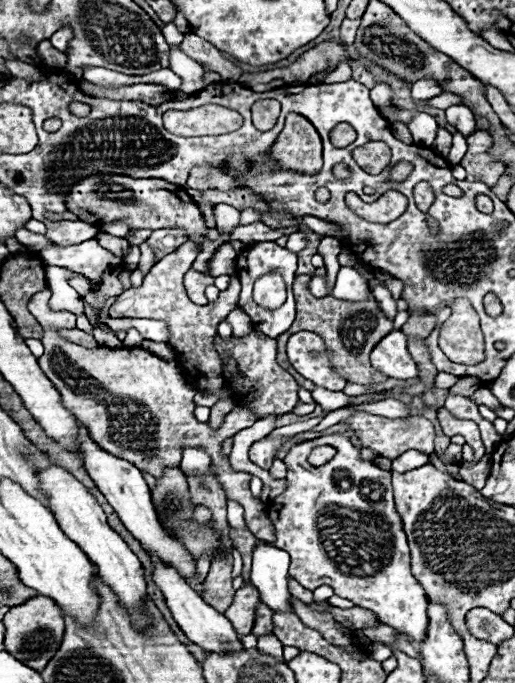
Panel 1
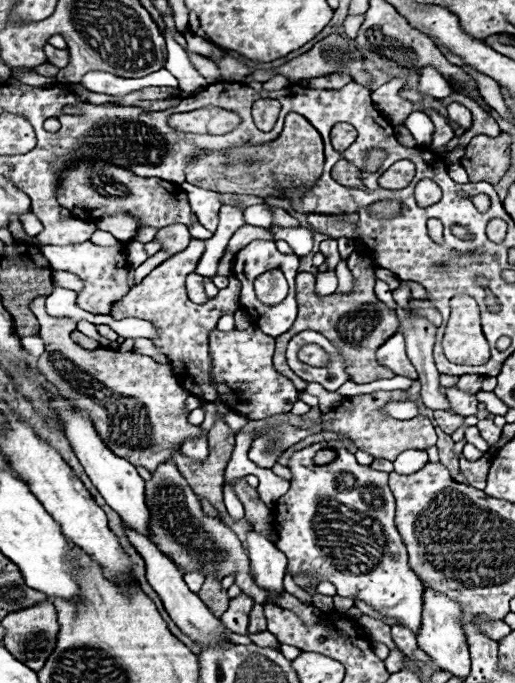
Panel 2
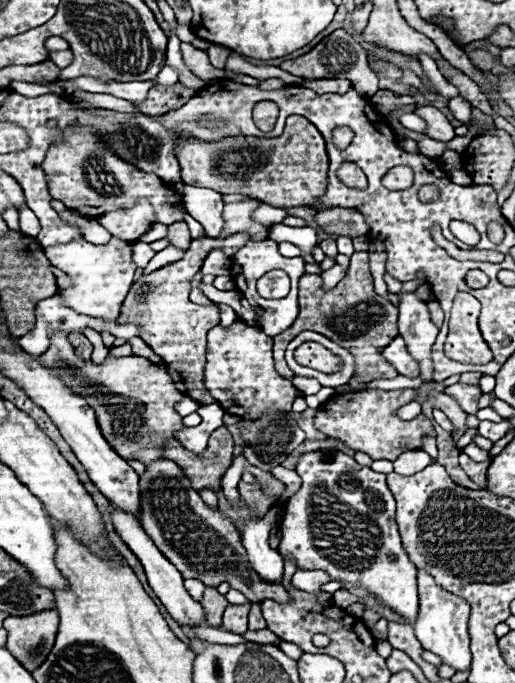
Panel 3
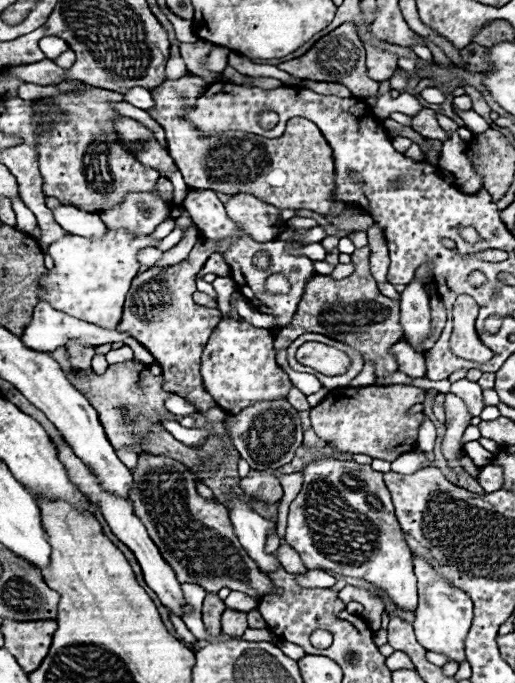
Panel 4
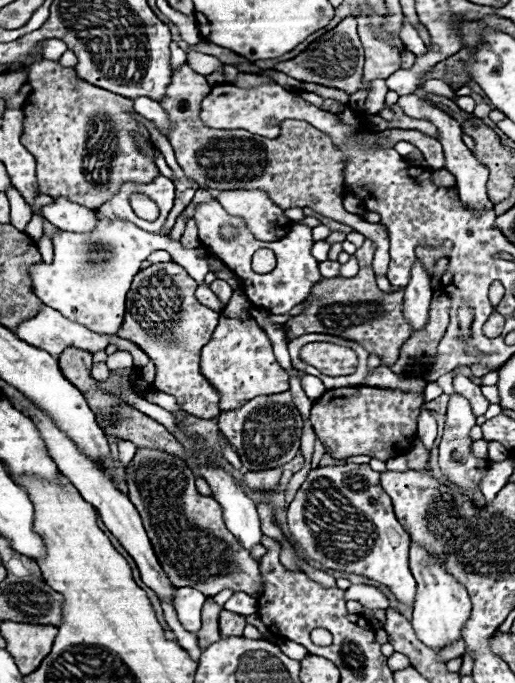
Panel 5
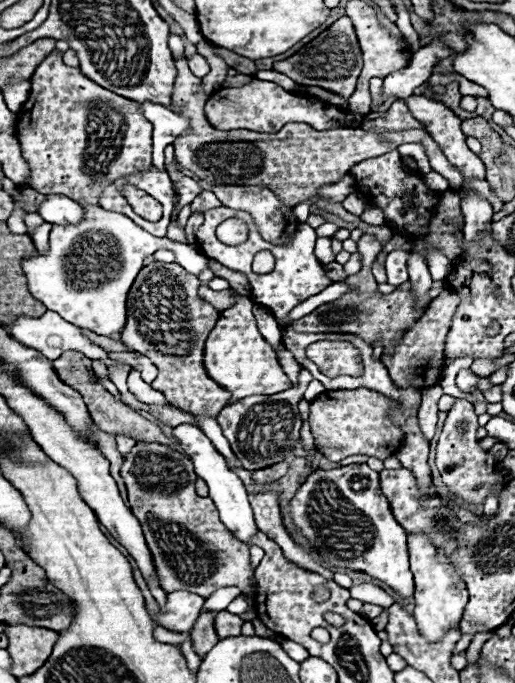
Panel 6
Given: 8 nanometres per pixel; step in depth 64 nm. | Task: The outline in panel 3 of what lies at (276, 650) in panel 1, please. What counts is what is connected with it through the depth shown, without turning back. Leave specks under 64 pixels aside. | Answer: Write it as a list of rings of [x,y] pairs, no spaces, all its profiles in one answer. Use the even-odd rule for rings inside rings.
[[[248,630],[244,634],[244,638],[248,642],[256,642],[256,644],[274,644],[274,646],[280,644],[280,638],[276,634],[272,634],[270,630]]]

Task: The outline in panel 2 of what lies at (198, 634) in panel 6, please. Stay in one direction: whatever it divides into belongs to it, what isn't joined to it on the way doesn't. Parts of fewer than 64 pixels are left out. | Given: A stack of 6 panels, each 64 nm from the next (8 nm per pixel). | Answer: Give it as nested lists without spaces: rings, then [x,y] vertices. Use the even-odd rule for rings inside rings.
[[[206,578],[202,592],[198,596],[204,604],[208,604],[208,608],[212,608],[212,614],[216,618],[220,618],[230,604],[228,594],[224,590],[220,590],[220,580],[216,580],[216,578]]]

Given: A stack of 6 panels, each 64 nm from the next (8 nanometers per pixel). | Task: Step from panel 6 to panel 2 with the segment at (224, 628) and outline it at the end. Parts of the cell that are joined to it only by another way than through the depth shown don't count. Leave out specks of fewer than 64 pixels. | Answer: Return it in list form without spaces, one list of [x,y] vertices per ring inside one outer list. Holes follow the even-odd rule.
[[[240,596],[234,598],[228,606],[228,610],[222,614],[222,622],[226,624],[226,628],[230,632],[240,632],[240,634],[248,634],[248,614],[252,610],[254,602],[248,596]]]

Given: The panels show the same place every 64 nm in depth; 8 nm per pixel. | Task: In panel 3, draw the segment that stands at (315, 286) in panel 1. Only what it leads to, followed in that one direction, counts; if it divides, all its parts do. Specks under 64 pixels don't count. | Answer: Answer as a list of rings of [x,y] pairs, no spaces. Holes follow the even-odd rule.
[[[332,266],[330,270],[326,270],[326,272],[322,272],[322,278],[324,278],[324,286],[326,288],[334,288],[344,276],[346,276],[346,268],[342,268],[342,266]]]

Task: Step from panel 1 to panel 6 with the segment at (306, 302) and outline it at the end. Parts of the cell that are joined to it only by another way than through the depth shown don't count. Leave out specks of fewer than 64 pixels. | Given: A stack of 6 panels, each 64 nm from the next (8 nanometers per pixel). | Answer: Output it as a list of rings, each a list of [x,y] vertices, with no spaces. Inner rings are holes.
[[[364,234],[358,240],[358,250],[362,252],[364,268],[358,274],[348,276],[344,280],[354,290],[346,292],[342,298],[338,298],[338,300],[334,300],[330,304],[318,306],[312,314],[296,320],[292,324],[292,328],[296,332],[348,332],[348,334],[360,336],[362,340],[368,340],[368,344],[372,344],[376,338],[380,338],[382,346],[386,350],[390,350],[396,344],[396,340],[400,340],[402,332],[406,332],[418,318],[418,314],[416,314],[416,298],[414,298],[412,290],[410,290],[410,282],[404,282],[392,294],[386,294],[386,296],[378,294],[378,284],[376,284],[376,280],[374,280],[374,276],[370,272],[372,262],[376,260],[378,252],[382,250],[382,244],[376,240],[376,236]]]

